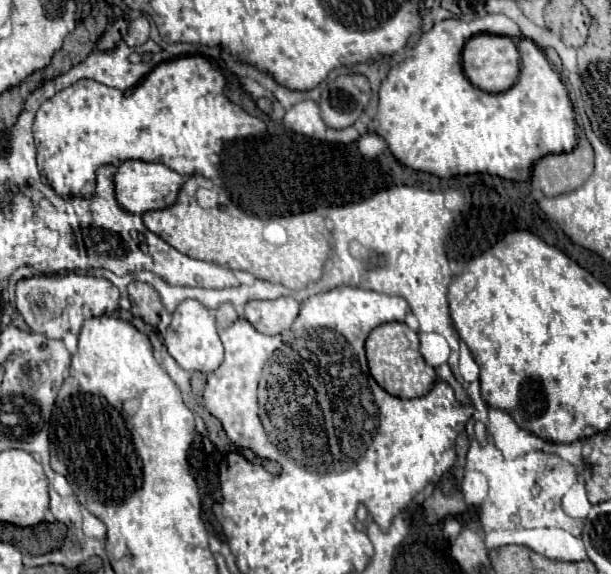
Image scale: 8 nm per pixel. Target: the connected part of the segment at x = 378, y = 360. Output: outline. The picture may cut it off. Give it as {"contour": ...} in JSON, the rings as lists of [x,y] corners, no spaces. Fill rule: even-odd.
{"contour":[[[387,322],[377,326],[365,342],[365,352],[367,352],[367,364],[369,364],[371,376],[391,396],[419,398],[419,396],[425,396],[435,384],[437,374],[419,354],[417,334],[403,322]]]}

